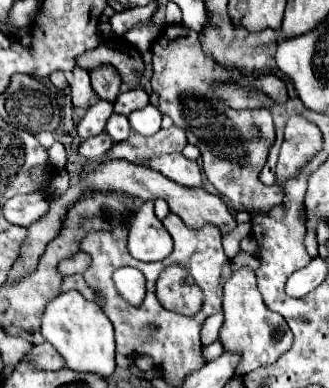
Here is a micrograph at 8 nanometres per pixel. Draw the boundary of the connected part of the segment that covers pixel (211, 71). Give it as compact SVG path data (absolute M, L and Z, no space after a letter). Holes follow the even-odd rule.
M169 25L157 37L151 47L153 53L153 91L159 93L159 111L169 115L175 125L187 131L189 143L197 145L203 157L203 171L207 179L225 195L237 211L247 213L269 213L283 198L281 185L263 185L259 173L267 161L267 153L273 145L273 121L269 109L245 109L233 111L221 105L209 83L211 77L233 77L239 69L223 69L215 65L211 57L203 53L199 45L199 33L187 29L185 25ZM257 125L261 129L261 139L255 143L249 137L249 127Z

